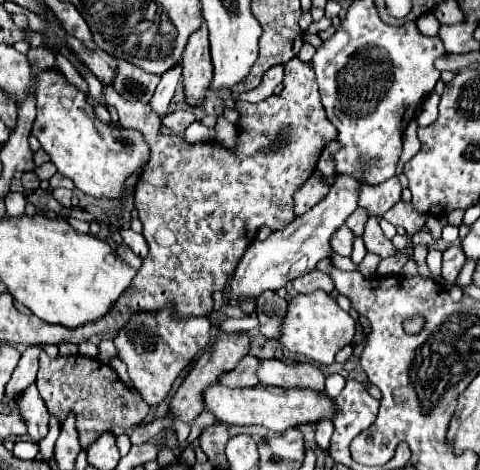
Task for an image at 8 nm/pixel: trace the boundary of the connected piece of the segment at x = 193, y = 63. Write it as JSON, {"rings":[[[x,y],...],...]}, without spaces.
{"rings":[[[203,22],[201,28],[189,36],[189,42],[183,52],[183,82],[185,82],[185,98],[189,104],[203,104],[211,76],[213,66],[209,56],[207,26]]]}

